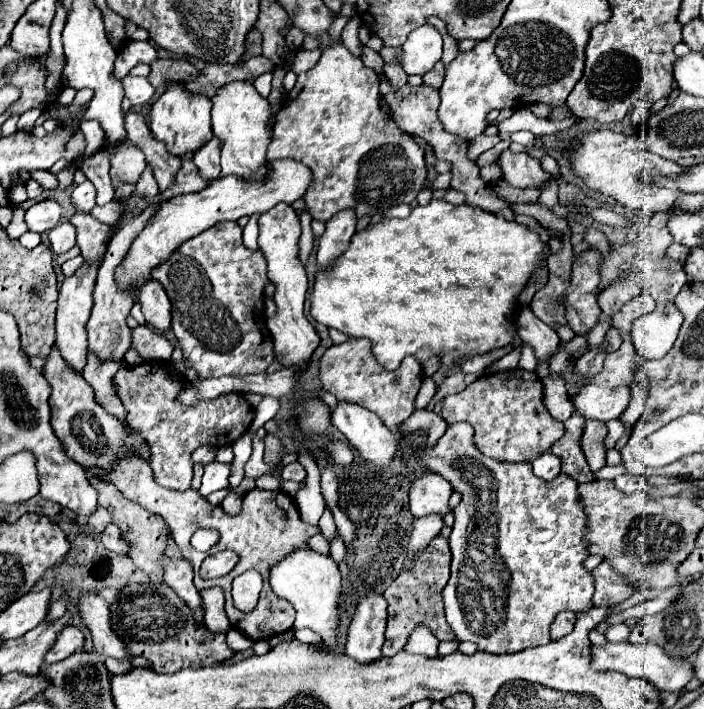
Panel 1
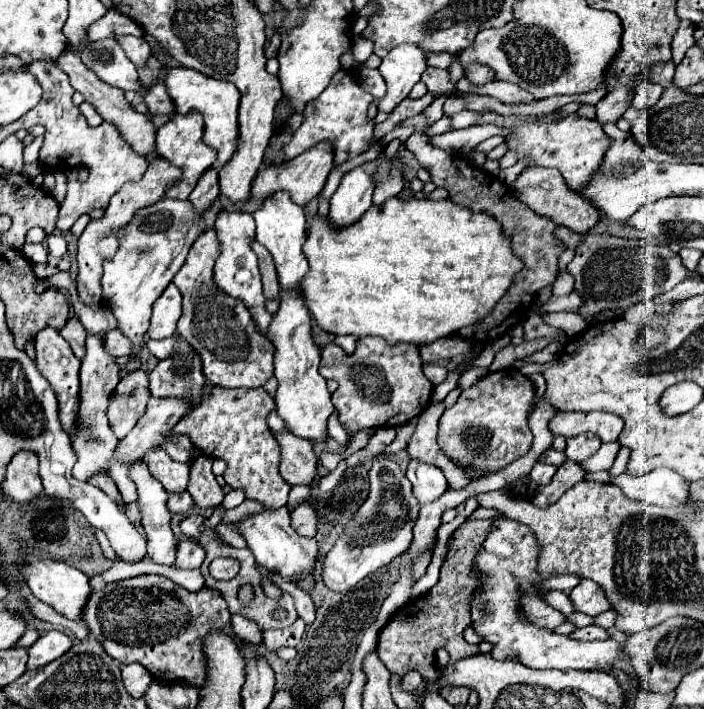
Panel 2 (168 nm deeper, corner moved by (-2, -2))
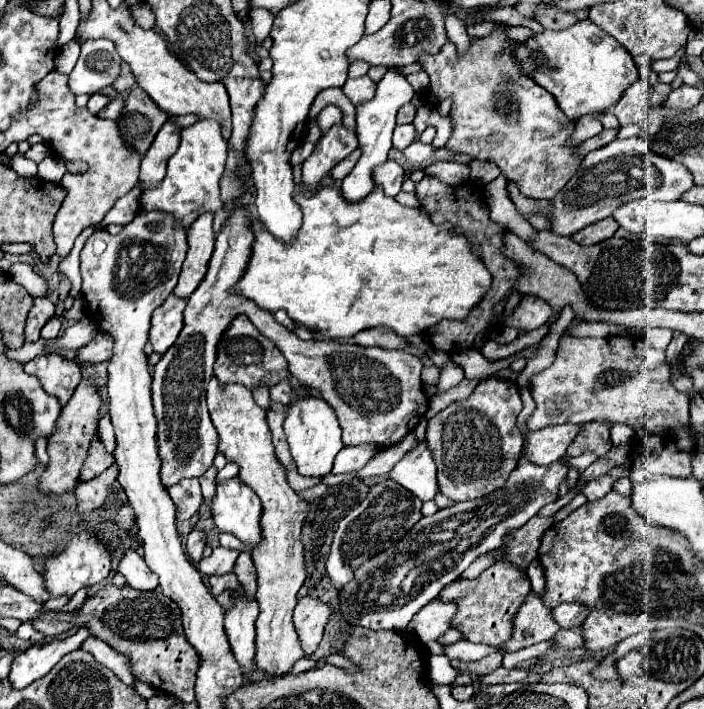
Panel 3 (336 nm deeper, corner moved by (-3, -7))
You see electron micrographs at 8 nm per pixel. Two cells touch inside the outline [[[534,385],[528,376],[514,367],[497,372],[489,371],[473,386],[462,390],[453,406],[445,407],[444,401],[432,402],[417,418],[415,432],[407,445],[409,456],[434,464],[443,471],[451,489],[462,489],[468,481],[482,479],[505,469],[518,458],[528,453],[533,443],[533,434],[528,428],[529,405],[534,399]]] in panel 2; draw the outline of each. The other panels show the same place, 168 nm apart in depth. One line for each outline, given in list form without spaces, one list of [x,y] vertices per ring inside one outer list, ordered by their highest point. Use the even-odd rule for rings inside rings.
[[[514,367],[489,371],[473,386],[462,390],[455,404],[443,411],[437,441],[441,452],[462,469],[468,481],[498,473],[531,449],[534,438],[527,417],[534,399],[533,387],[529,377]]]
[[[444,401],[432,402],[417,418],[415,432],[407,445],[409,456],[434,464],[443,471],[451,489],[462,489],[467,486],[468,479],[462,475],[462,469],[454,465],[443,452],[441,452],[438,436],[438,421],[446,410]]]

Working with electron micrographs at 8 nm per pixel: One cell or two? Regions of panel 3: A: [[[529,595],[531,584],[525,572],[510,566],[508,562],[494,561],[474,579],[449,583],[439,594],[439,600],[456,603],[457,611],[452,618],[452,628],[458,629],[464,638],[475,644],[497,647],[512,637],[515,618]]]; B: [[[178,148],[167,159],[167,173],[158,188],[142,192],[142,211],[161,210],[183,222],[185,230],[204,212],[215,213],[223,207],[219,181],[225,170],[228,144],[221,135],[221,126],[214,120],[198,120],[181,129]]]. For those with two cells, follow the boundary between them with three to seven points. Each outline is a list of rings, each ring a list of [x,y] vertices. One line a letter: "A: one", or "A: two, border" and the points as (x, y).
A: one
B: one

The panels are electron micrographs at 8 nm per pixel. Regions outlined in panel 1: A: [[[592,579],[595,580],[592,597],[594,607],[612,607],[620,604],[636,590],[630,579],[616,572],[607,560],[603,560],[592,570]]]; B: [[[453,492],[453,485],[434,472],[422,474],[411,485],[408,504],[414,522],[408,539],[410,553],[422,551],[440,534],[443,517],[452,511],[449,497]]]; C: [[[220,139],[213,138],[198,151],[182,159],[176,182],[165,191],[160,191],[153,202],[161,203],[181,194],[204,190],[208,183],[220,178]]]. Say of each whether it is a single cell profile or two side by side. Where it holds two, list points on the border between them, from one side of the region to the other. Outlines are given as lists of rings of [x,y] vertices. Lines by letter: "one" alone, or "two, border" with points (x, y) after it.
A: one
B: two, border (442, 517), (437, 514), (430, 514), (414, 518)
C: two, border (191, 155), (191, 159), (199, 174), (208, 182)

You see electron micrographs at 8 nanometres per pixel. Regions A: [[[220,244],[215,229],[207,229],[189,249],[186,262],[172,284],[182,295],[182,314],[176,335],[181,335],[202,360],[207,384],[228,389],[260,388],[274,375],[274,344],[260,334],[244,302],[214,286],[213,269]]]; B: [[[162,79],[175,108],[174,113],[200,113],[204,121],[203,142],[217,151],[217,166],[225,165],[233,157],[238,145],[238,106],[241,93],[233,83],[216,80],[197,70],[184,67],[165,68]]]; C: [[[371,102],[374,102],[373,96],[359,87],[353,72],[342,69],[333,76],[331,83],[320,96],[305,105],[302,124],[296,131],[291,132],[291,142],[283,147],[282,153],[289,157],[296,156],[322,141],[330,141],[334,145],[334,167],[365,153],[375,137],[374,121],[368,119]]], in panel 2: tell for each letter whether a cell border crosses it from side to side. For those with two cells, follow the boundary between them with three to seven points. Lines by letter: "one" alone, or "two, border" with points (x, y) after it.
A: one
B: one
C: one

